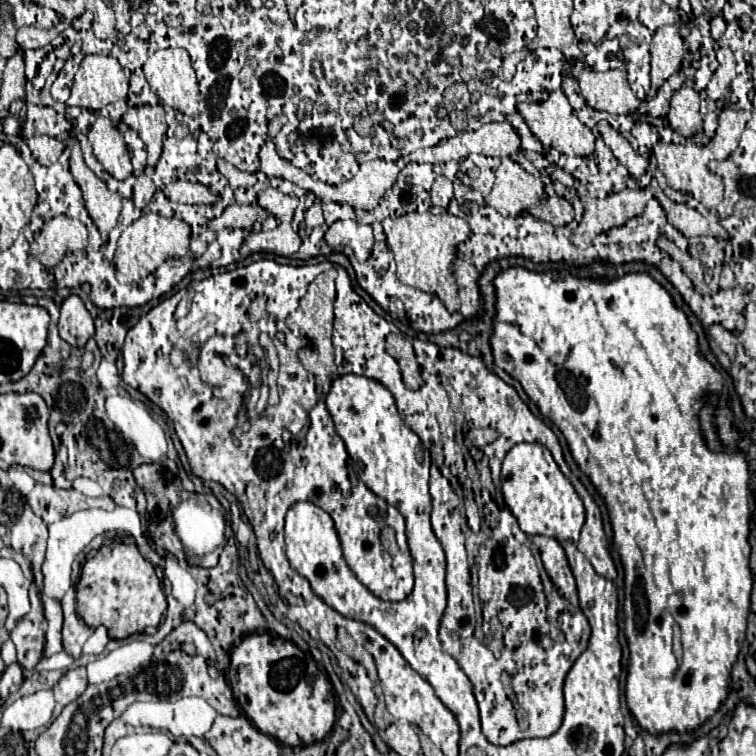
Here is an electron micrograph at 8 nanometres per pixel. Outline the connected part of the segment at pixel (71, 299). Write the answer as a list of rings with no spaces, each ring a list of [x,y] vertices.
[[[69,295],[61,305],[59,335],[73,347],[83,347],[93,335],[93,317],[77,295]]]

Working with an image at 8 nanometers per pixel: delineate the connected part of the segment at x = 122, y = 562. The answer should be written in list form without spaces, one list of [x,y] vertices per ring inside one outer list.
[[[113,541],[103,545],[95,557],[87,559],[81,569],[81,579],[77,583],[77,613],[89,627],[105,625],[111,639],[127,639],[133,633],[143,633],[145,627],[157,627],[167,609],[167,599],[161,589],[161,581],[155,575],[153,565],[137,551],[135,543]]]

